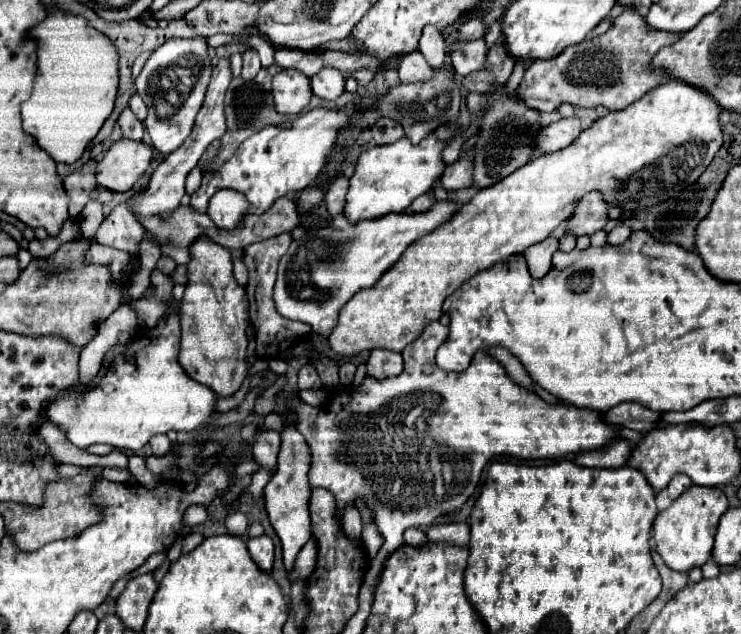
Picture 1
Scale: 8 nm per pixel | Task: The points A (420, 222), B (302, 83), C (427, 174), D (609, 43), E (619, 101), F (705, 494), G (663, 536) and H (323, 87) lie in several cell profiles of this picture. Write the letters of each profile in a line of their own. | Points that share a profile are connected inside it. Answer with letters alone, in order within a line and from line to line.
A
B
C
D E
F G
H

